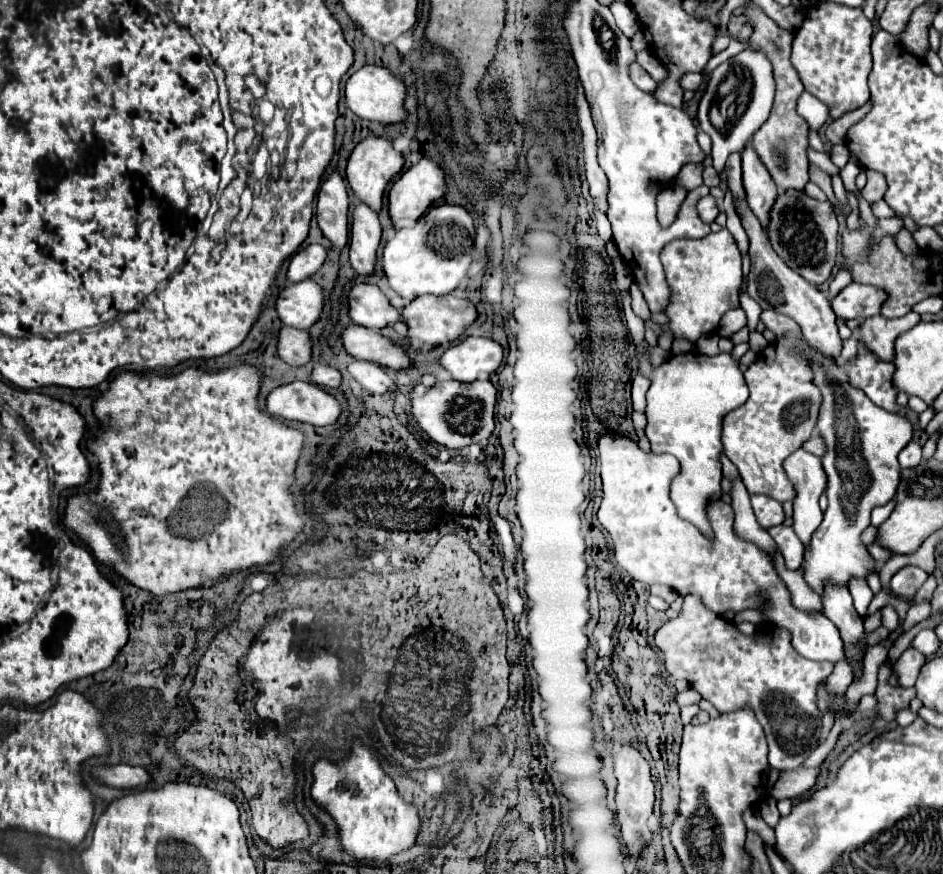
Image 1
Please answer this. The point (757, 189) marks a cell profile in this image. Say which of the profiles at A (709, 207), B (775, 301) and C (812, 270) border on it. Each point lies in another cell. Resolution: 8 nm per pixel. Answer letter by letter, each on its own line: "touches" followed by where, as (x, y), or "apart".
A: apart
B: touches (757, 218)
C: touches (770, 212)

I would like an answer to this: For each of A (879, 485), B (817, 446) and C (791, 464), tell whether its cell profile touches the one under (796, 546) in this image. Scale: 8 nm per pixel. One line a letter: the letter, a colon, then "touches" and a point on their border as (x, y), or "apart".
A: touches (802, 555)
B: apart
C: touches (797, 535)

